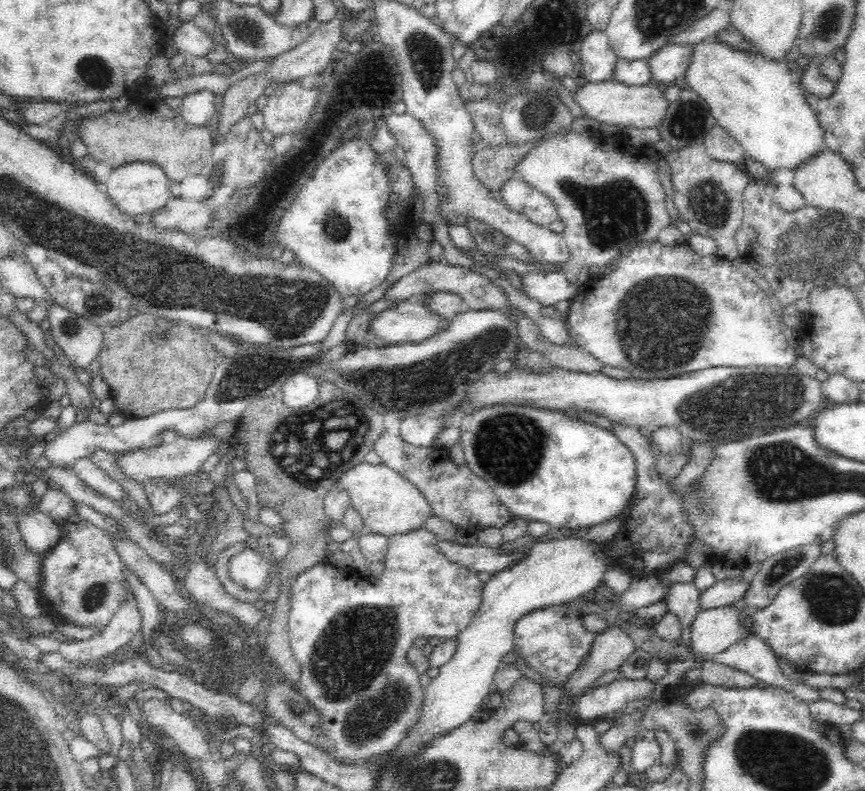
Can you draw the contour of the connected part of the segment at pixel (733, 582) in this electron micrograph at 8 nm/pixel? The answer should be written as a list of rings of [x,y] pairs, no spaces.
[[[742,577],[725,578],[710,586],[700,596],[702,609],[720,608],[738,602],[746,596],[746,590],[750,588],[750,582]]]

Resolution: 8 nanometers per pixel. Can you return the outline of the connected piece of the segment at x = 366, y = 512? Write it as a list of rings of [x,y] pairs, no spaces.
[[[362,462],[352,466],[340,480],[338,487],[346,487],[351,504],[360,511],[366,531],[380,533],[388,537],[406,534],[420,528],[433,515],[432,505],[424,493],[414,483],[406,480],[398,471],[383,463],[373,465]]]

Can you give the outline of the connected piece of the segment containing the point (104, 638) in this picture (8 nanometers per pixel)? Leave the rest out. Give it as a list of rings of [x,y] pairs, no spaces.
[[[124,583],[118,608],[103,630],[86,640],[76,640],[71,643],[63,642],[60,644],[59,651],[64,658],[76,661],[76,663],[90,663],[110,659],[118,652],[119,648],[138,644],[141,627],[140,620],[142,620],[142,616],[140,615],[134,592],[131,589],[130,583]]]

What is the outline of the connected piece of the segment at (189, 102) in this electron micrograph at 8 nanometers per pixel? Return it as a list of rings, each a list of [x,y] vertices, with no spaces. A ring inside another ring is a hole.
[[[210,89],[185,93],[180,101],[178,114],[190,126],[206,126],[214,116],[220,97]]]

